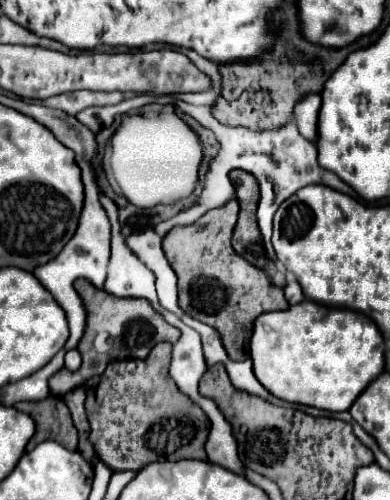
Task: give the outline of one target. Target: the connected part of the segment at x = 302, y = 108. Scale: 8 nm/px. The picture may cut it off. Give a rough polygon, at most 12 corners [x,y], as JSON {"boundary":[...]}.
{"boundary":[[320,94],[296,104],[294,120],[300,134],[316,138]]}

